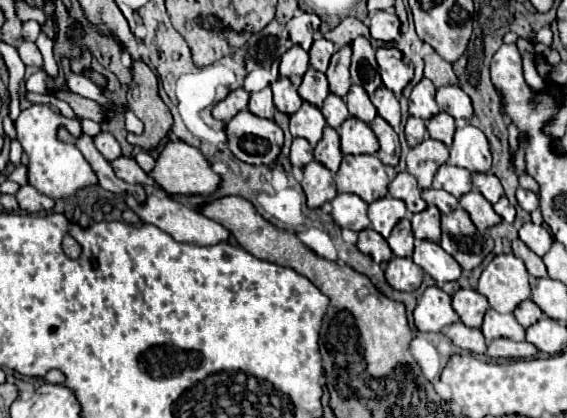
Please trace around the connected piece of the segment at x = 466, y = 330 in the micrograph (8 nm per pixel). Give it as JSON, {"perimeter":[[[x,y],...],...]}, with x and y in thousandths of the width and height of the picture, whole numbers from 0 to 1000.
{"perimeter":[[[813,768],[799,773],[788,782],[785,801],[813,835],[824,835],[831,844],[855,844],[859,825],[855,825],[855,806],[848,797],[848,787],[831,787],[824,778],[817,778]]]}

